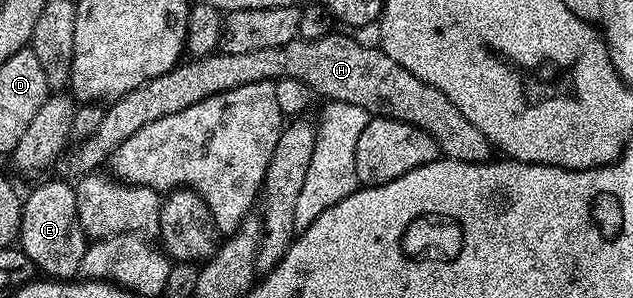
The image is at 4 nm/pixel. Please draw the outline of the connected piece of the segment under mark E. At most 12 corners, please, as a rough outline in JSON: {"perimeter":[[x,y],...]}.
{"perimeter":[[76,188],[23,196],[18,247],[56,281],[80,274],[90,240]]}

